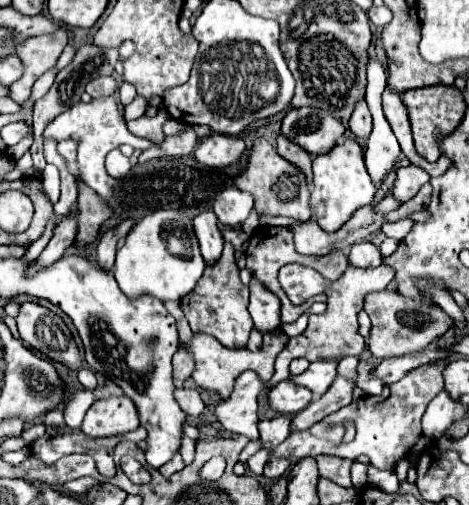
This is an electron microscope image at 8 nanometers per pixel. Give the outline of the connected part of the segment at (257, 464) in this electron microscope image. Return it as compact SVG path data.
M260 449L256 455L252 455L248 459L248 469L254 473L254 475L262 475L262 469L264 465L268 463L268 449Z

